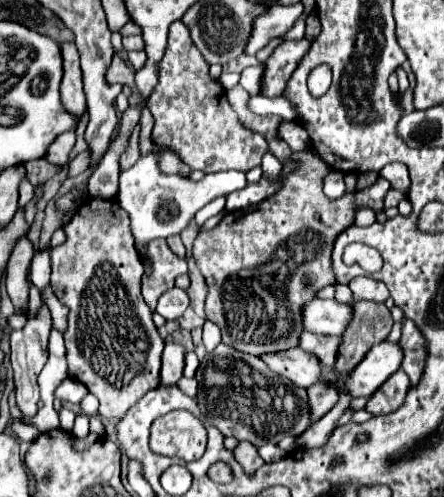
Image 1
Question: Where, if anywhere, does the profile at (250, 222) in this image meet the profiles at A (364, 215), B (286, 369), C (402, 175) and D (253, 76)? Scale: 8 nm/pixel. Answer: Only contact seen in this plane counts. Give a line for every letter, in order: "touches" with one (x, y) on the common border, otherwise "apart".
A: touches (359, 207)
B: touches (279, 351)
C: touches (386, 180)
D: touches (244, 89)

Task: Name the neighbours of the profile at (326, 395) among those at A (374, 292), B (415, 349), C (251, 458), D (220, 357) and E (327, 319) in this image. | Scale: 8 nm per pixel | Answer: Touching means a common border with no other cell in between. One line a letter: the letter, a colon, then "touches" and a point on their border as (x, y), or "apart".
A: apart
B: apart
C: apart
D: touches (309, 404)
E: apart

